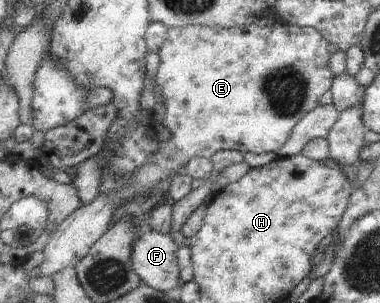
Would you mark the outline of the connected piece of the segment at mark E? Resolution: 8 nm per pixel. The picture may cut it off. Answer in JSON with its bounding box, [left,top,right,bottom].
[37,22,335,277]

